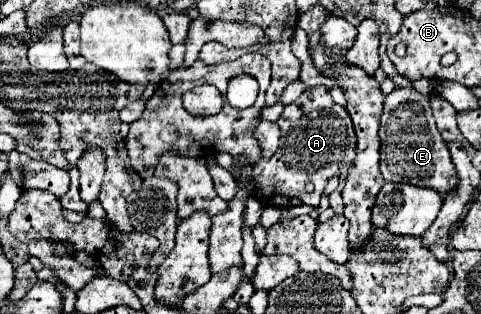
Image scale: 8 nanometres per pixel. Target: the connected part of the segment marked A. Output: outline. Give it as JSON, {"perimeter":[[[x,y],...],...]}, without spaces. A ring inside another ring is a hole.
{"perimeter":[[[308,87],[302,97],[284,107],[276,121],[282,129],[280,147],[270,159],[260,159],[254,169],[254,195],[264,207],[318,207],[320,195],[332,175],[342,175],[350,169],[356,157],[356,133],[348,111],[332,101],[328,87]],[[306,183],[314,183],[314,191],[306,193]]]}

